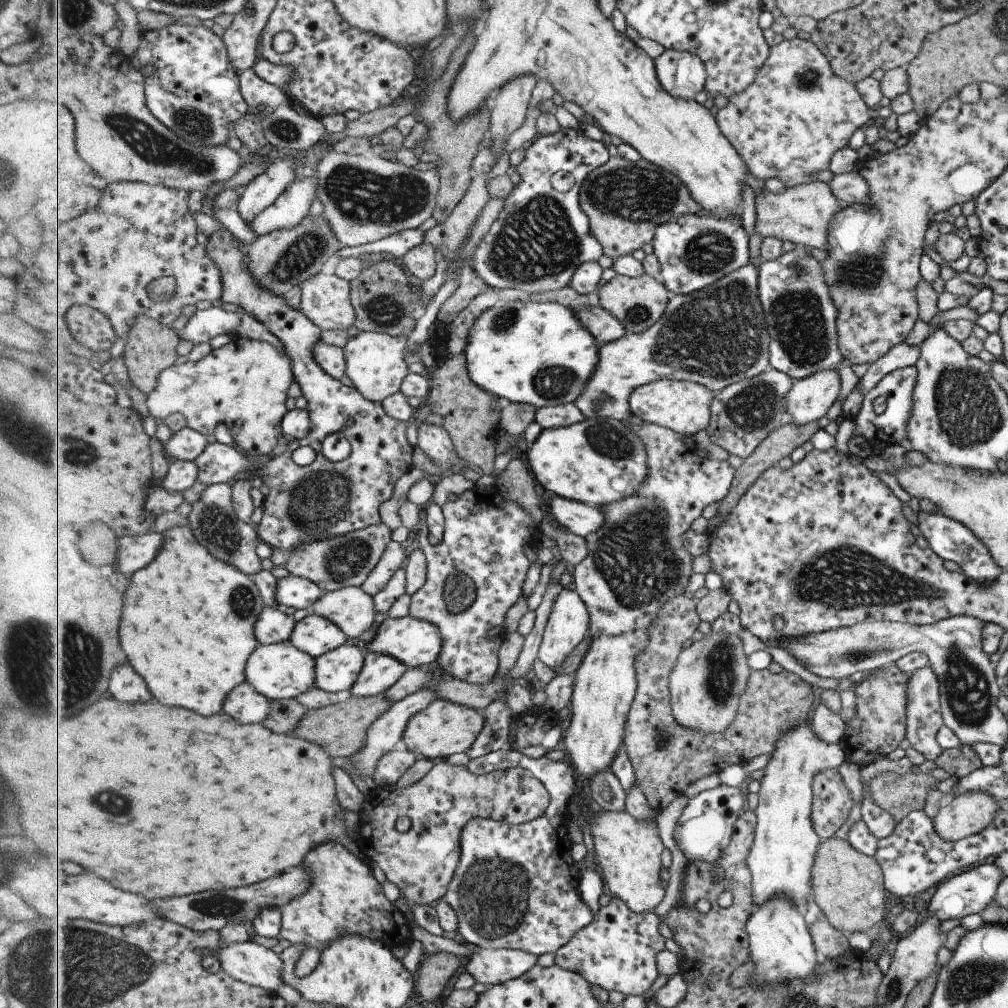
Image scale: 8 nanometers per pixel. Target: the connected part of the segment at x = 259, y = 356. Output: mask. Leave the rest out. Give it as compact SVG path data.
M233 333L227 344L219 347L218 349L211 350L211 352L203 358L197 361L187 361L183 364L177 364L172 366L170 369L164 370L159 377L158 385L154 392L148 395L147 406L150 414L155 419L164 419L167 418L169 414L173 414L173 412L180 412L183 416L185 416L185 420L187 420L186 427L193 428L193 430L197 430L197 432L201 432L203 435L213 433L213 430L217 425L223 424L226 427L228 434L234 440L234 444L237 446L245 446L247 450L253 450L251 446L259 446L259 452L261 452L261 454L269 454L269 452L273 450L273 446L277 446L277 444L279 444L279 436L283 434L283 417L285 417L288 412L285 402L287 402L287 398L289 398L287 396L289 396L289 388L291 388L293 381L293 360L291 360L291 356L287 354L287 351L281 352L275 344L269 344L267 341L241 338L239 334Z

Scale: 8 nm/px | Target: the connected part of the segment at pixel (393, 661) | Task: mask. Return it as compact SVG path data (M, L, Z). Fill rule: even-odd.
M367 652L366 665L363 666L355 686L349 690L350 696L370 698L383 694L401 680L407 669L407 666L399 662L398 658Z

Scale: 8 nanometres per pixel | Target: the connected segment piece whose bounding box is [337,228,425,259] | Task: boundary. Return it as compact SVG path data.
M417 228L405 229L393 236L388 236L383 238L383 240L378 240L365 246L343 248L337 254L337 257L339 259L349 258L349 256L361 258L365 254L369 254L369 256L377 254L377 256L380 255L382 258L392 257L396 259L405 256L405 254L410 253L411 250L421 246L423 243L425 243L425 231Z

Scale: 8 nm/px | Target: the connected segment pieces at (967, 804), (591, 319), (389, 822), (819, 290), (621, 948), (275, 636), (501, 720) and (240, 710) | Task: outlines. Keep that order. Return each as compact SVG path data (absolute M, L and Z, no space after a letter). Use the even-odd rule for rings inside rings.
M965 792L942 804L930 821L935 834L951 842L977 834L989 826L997 808L1000 808L998 802L987 792Z
M574 306L571 310L579 316L583 326L586 326L587 330L595 335L601 345L627 336L627 327L619 322L619 318L601 306Z
M438 760L422 779L408 787L396 790L378 787L365 796L360 813L366 821L366 833L361 846L382 869L386 878L399 889L401 898L394 904L412 921L413 912L407 904L430 906L446 896L462 860L462 832L469 822L475 818L487 818L511 825L527 824L543 816L550 804L549 790L530 769L517 767L479 776L471 774L466 766L455 766L451 762ZM401 816L411 820L410 829L404 833L393 828Z
M794 245L794 249L790 252L783 253L783 256L781 256L781 258L777 258L777 260L772 261L763 261L763 263L760 265L759 298L761 298L763 308L765 308L765 322L767 323L767 330L769 330L769 334L771 335L771 366L773 366L773 369L777 369L781 372L785 372L785 374L789 374L789 376L791 376L791 378L793 378L793 380L795 381L801 380L805 376L807 376L807 374L817 372L818 370L836 370L837 366L839 366L839 364L841 364L841 362L843 362L844 360L842 351L840 351L838 347L838 309L834 305L833 299L830 297L830 287L827 286L826 279L823 278L822 272L822 262L819 260L815 260L815 256L811 254L811 248L807 248L807 246Z
M612 897L611 902L606 907L601 907L599 914L585 930L579 930L571 938L571 942L567 942L566 945L557 950L555 953L556 964L581 974L591 984L598 984L607 991L616 990L623 995L627 994L627 996L645 994L645 992L650 991L649 988L653 986L653 982L661 974L657 968L659 966L657 956L659 956L659 952L665 950L665 936L661 934L661 921L664 920L660 919L654 912L637 914L620 897Z
M271 606L266 607L259 620L255 622L255 636L260 645L270 645L290 641L297 621L292 615L283 614L281 610Z
M494 700L485 712L485 726L481 734L476 738L473 746L467 750L470 760L477 760L492 752L497 752L510 744L509 726L515 720L515 714L505 700Z
M248 680L231 690L226 702L225 712L243 724L265 722L265 718L270 718L271 710L274 709L274 701L259 694Z

